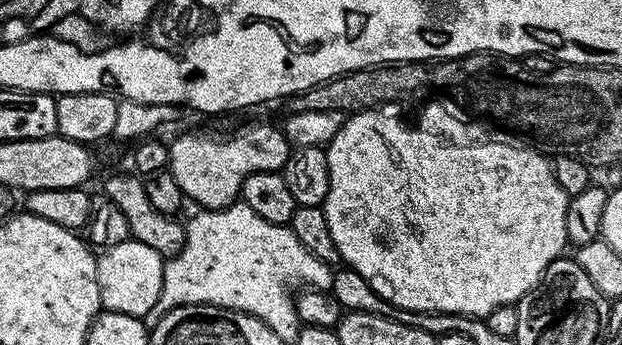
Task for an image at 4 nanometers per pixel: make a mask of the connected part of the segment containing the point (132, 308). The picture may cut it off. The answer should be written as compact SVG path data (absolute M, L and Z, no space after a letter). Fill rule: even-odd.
M131 238L118 242L114 250L99 253L96 273L101 305L109 312L147 317L162 294L165 263L165 257L160 256L158 250L150 250L150 246Z

